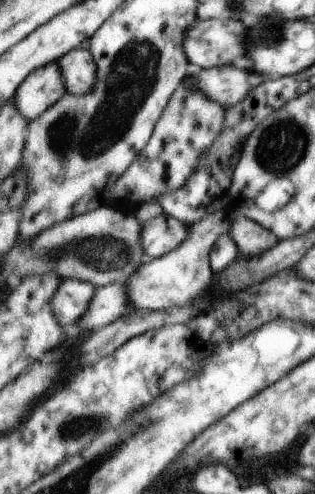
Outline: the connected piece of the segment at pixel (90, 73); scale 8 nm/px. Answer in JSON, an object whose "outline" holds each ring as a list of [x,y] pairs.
{"outline":[[[75,49],[63,59],[71,95],[89,95],[97,83],[97,63],[87,49]]]}

